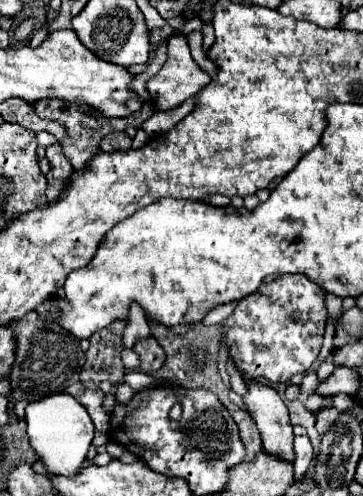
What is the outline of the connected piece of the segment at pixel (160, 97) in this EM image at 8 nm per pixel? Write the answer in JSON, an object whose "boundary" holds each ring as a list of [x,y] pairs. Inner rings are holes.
{"boundary":[[[175,35],[167,43],[167,61],[161,67],[161,71],[147,81],[147,91],[153,97],[153,107],[157,111],[161,111],[161,109],[167,111],[167,109],[179,107],[183,101],[193,97],[207,83],[209,83],[209,75],[195,65],[195,61],[193,61],[193,57],[189,53],[189,45],[187,45],[185,35]]]}

